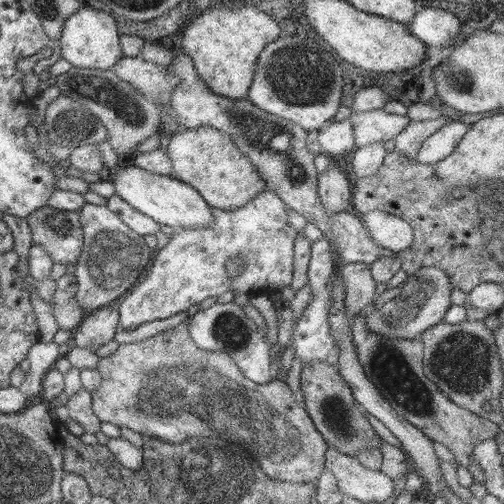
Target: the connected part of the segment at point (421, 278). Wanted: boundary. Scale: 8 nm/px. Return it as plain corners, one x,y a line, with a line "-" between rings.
422,267
416,274
394,288
386,289
372,304
374,310
367,317
367,326
373,334
390,340
413,340
428,328
442,323
452,306
452,285
446,271

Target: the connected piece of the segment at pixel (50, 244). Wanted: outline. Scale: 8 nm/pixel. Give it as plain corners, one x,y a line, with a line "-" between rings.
46,205
26,217
32,240
40,243
53,263
75,265
84,246
83,228
78,211
58,210

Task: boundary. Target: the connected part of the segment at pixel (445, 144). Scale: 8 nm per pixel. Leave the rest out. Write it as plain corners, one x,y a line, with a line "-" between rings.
448,120
448,124
442,125
440,130
436,130
422,143
415,159
420,164
436,165
440,160
452,154
468,129
468,124
464,124
463,120

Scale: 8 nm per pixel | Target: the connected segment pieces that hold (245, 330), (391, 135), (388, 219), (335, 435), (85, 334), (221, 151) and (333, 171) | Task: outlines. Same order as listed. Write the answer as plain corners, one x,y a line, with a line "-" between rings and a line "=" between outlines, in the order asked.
234,301
229,304
214,304
206,310
196,312
189,319
189,334
191,340
202,350
224,352
234,362
246,379
256,384
266,384
273,380
270,374
272,359
269,344
262,338
261,332
252,319
246,316
243,307
=
384,109
352,113
350,118
357,148
374,142
386,143
399,136
411,121
407,114
390,114
=
370,211
362,216
374,242
395,253
406,250
414,242
414,230
407,221
386,211
=
326,361
305,364
300,383
301,390
305,396
305,409
310,417
312,417
316,431
320,432
327,441
328,447
333,446
338,451
353,457
356,457
362,448
377,448
377,450
381,450
381,442
384,442
384,440
378,436
364,412
360,410
360,405
356,402
352,389
339,374
338,366
331,366
=
117,304
102,307
84,318
84,322
73,331
76,346
96,352
102,345
114,340
115,334
120,331
117,308
=
212,126
187,129
172,135
167,153
172,159
176,179
192,185
211,207
234,210
266,189
264,178
251,160
238,150
230,135
=
333,165
317,174
320,202
328,214
348,212
350,204
353,204
353,187
353,182
342,171
341,165

